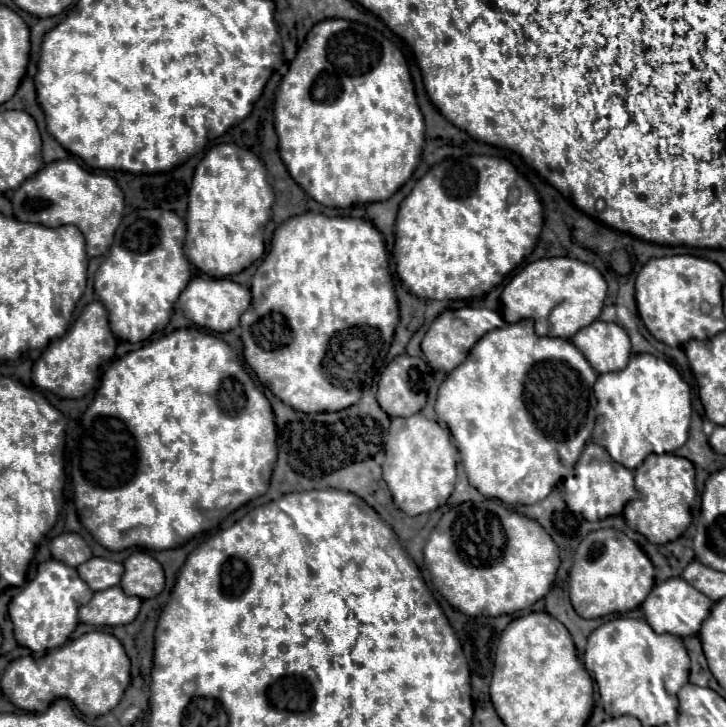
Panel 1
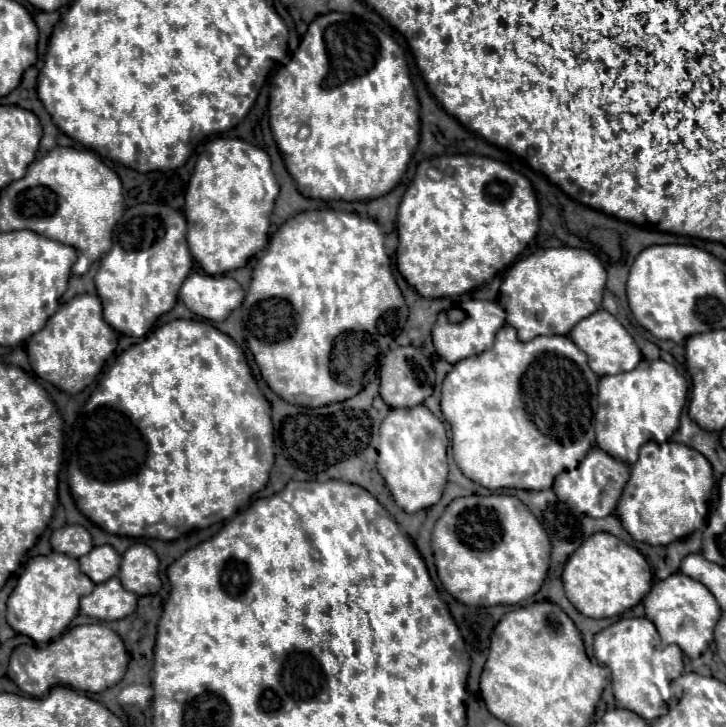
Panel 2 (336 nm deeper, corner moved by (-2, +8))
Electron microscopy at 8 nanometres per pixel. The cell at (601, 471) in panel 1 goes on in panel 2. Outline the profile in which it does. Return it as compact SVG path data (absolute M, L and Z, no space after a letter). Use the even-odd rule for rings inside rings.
M594 447L586 455L586 459L578 465L578 469L562 471L556 477L552 489L558 495L558 499L564 501L570 509L576 509L576 513L586 513L590 517L606 517L616 509L628 477L630 477L628 465L612 459L608 453ZM604 471L606 471L606 475L604 475Z

